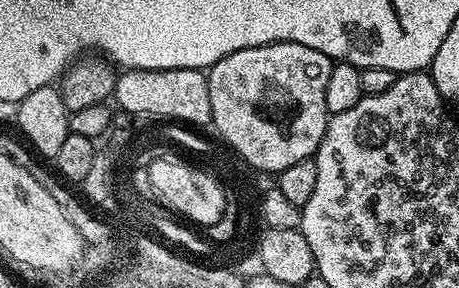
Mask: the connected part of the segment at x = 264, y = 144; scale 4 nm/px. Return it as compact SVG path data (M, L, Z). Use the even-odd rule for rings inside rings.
M282 40L279 44L263 44L262 46L254 46L246 50L238 50L234 54L222 58L217 64L213 64L211 68L207 69L206 72L208 85L210 86L212 124L214 128L217 128L219 138L227 137L232 140L237 148L240 148L241 152L248 156L248 159L263 168L279 168L282 171L286 170L286 166L294 166L294 162L313 159L328 129L330 113L326 106L326 82L330 78L330 70L333 63L332 59L326 54L322 54L310 46L295 44L292 40Z

